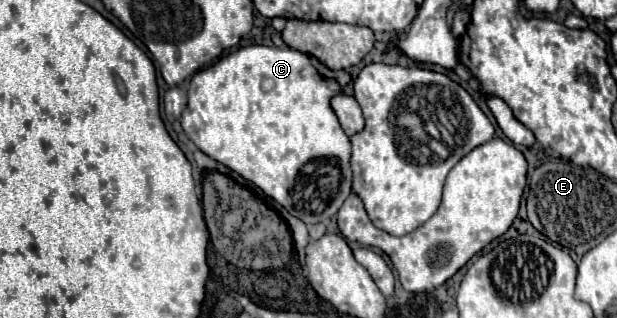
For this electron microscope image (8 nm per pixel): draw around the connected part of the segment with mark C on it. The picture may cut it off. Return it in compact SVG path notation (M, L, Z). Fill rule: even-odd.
M244 46L196 72L188 88L188 106L180 118L188 138L210 158L254 182L306 224L332 218L352 190L350 138L344 134L330 100L350 82L350 72L330 70L314 56L294 48Z

